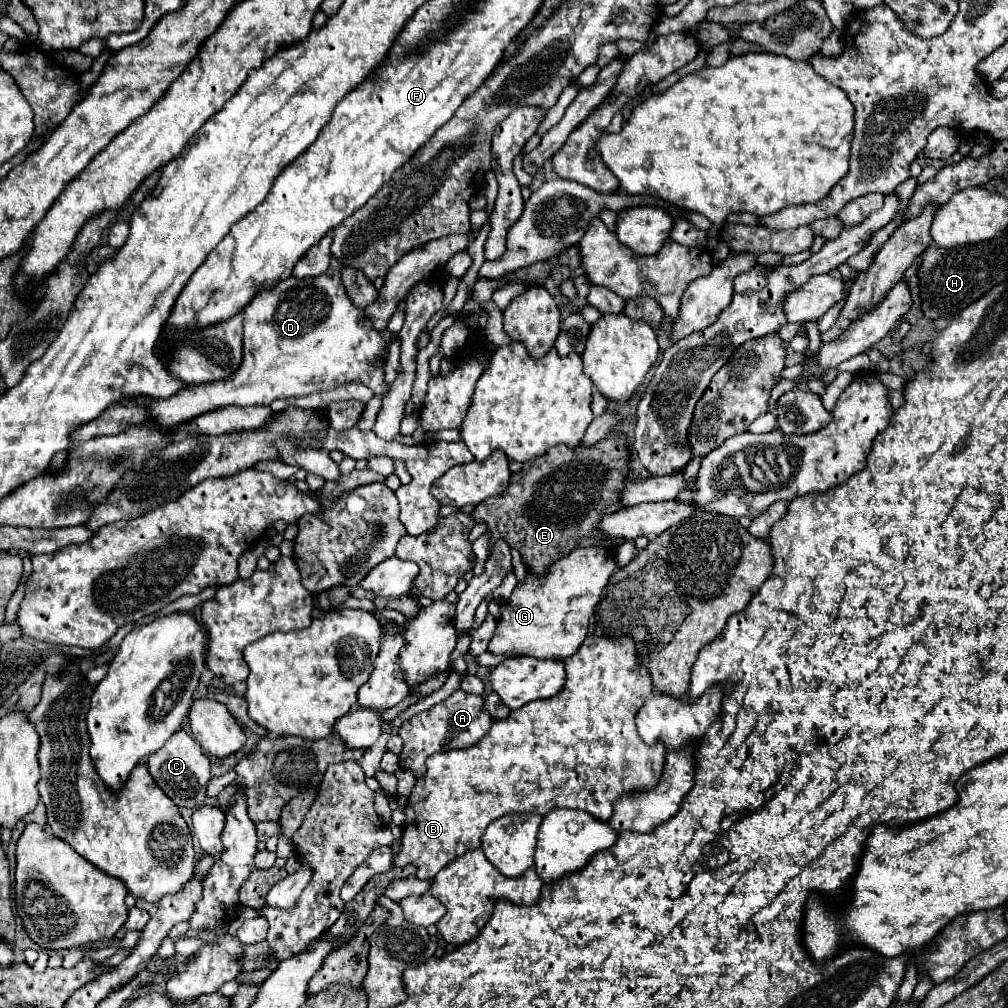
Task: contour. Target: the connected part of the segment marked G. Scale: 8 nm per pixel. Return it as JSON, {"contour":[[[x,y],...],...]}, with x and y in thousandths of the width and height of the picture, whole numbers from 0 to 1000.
{"contour":[[[570,544],[561,554],[549,558],[543,569],[533,571],[523,565],[523,573],[503,595],[497,595],[497,613],[485,637],[485,647],[493,651],[525,651],[533,655],[561,655],[578,639],[584,613],[596,595],[598,583],[612,565],[606,548],[598,544]]]}

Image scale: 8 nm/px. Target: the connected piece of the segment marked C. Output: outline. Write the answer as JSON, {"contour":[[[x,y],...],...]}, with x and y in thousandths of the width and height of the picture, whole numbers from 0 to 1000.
{"contour":[[[184,724],[174,726],[156,748],[150,748],[148,754],[146,754],[146,762],[148,762],[148,768],[152,770],[154,778],[178,802],[195,804],[195,802],[199,802],[203,798],[203,782],[205,782],[205,776],[209,774],[207,752],[203,750],[201,742]]]}

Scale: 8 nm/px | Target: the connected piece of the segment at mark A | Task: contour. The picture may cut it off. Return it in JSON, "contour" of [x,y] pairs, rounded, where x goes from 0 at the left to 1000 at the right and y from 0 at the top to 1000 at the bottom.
{"contour":[[[451,685],[443,694],[428,700],[422,706],[400,716],[396,722],[398,730],[398,746],[396,746],[396,760],[402,764],[410,764],[412,772],[416,774],[422,768],[422,754],[434,746],[443,746],[451,742],[465,742],[473,736],[481,726],[485,726],[489,714],[485,706],[479,702],[479,692],[471,688],[461,688],[459,685]]]}

